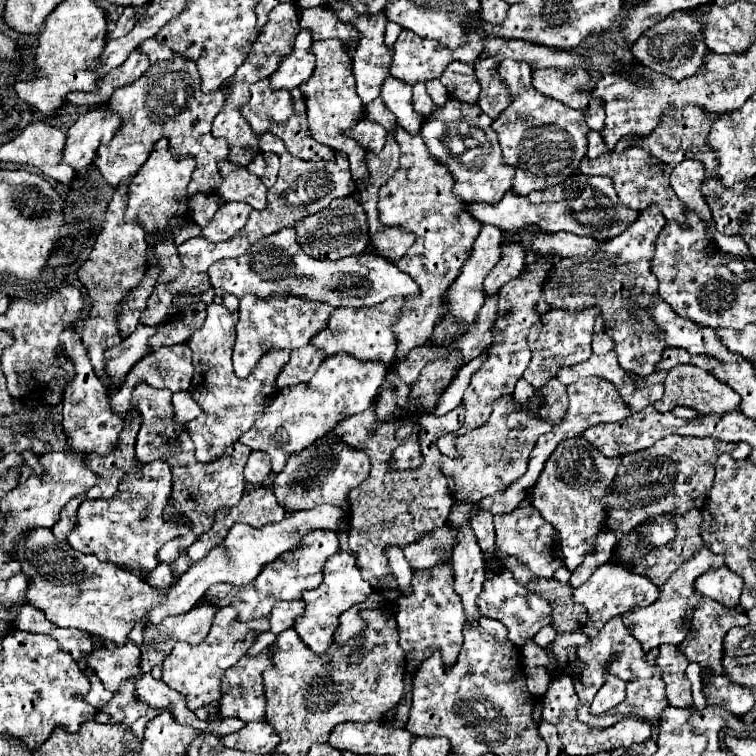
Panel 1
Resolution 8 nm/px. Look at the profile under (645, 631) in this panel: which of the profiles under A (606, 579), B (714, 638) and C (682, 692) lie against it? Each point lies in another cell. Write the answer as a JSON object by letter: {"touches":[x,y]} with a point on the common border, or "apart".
{"A":{"touches":[643,606]},"B":{"touches":[693,611]},"C":{"touches":[668,643]}}

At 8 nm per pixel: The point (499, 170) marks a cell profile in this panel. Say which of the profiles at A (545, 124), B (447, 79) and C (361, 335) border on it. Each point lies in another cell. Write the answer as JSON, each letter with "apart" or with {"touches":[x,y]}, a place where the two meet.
{"A":{"touches":[501,154]},"B":{"touches":[463,101]},"C":"apart"}

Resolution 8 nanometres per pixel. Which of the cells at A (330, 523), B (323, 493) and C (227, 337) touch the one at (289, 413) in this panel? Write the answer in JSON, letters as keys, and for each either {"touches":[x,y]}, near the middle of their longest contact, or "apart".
{"A":"apart","B":{"touches":[298,451]},"C":{"touches":[260,418]}}

